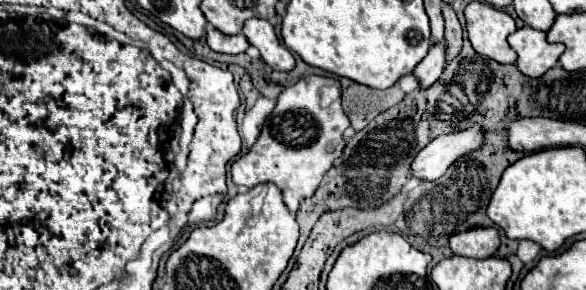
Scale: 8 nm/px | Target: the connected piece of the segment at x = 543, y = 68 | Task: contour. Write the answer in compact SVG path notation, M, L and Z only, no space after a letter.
M528 25L508 35L508 43L518 53L518 69L528 77L544 75L564 53L562 43L548 43L546 31L536 31Z

